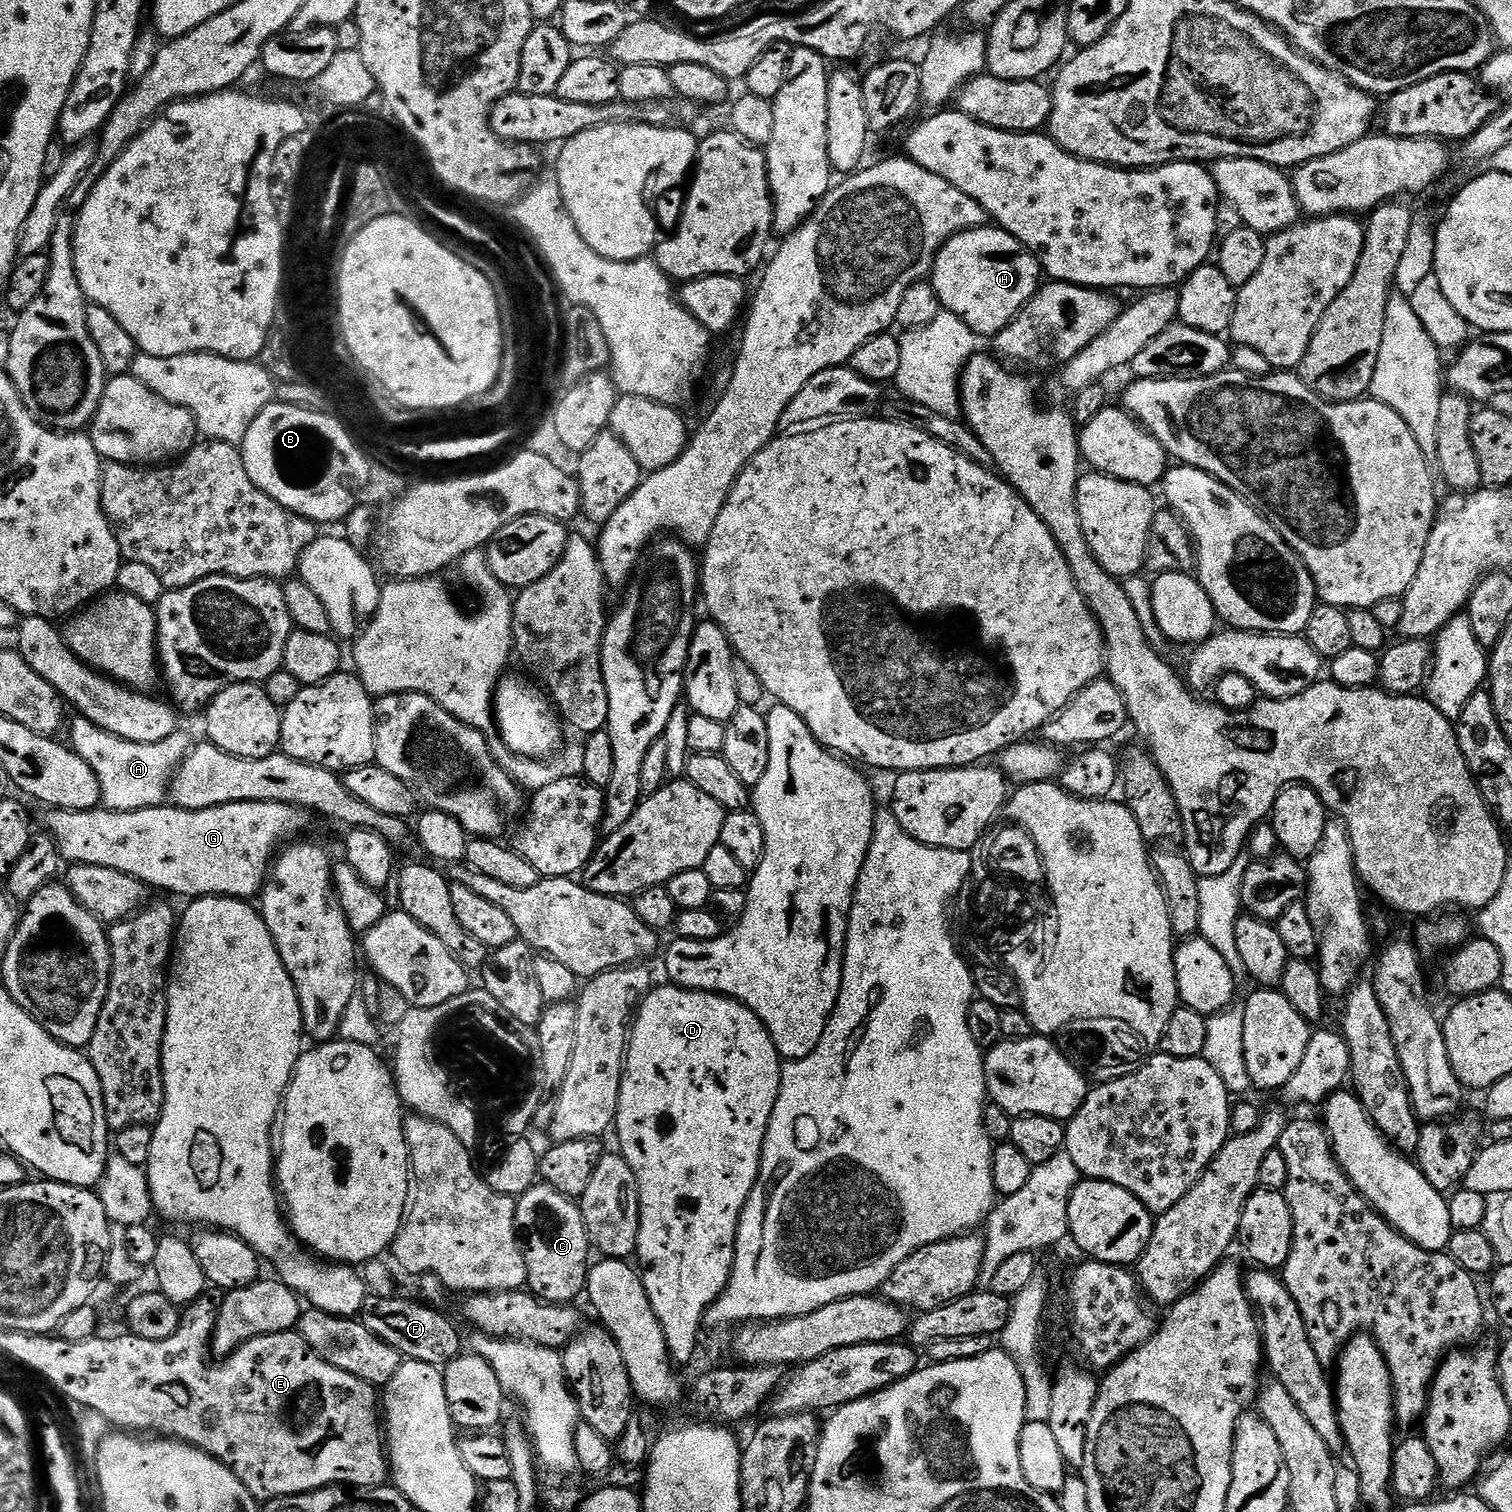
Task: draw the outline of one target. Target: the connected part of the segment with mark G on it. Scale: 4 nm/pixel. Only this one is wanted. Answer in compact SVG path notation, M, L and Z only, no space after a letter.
M234 802L193 812L175 806L133 812L115 812L97 806L81 812L48 810L45 813L47 835L52 837L56 847L60 849L61 857L69 865L89 864L106 866L109 870L122 870L122 874L140 880L149 889L161 888L176 896L235 896L237 900L248 900L259 893L278 849L289 838L297 837L294 835L302 831L310 820L309 813L304 809L278 802Z

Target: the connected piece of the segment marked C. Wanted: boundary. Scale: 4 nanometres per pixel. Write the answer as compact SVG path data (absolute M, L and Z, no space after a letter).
M537 1182L516 1200L516 1234L526 1262L527 1291L545 1304L571 1305L581 1299L588 1282L590 1245L579 1203Z

